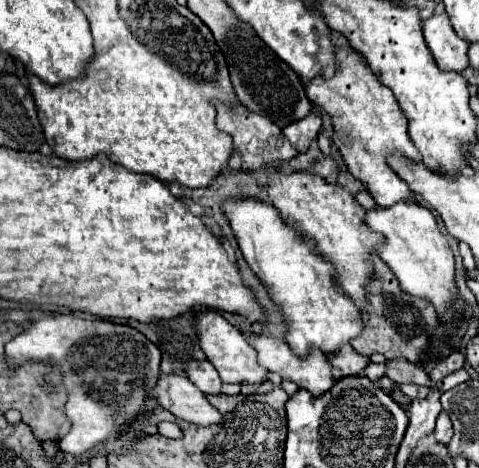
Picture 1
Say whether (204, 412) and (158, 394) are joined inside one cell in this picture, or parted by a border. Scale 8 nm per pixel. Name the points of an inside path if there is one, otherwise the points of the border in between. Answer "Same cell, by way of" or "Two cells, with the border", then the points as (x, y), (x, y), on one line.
Same cell, by way of (170, 378)

